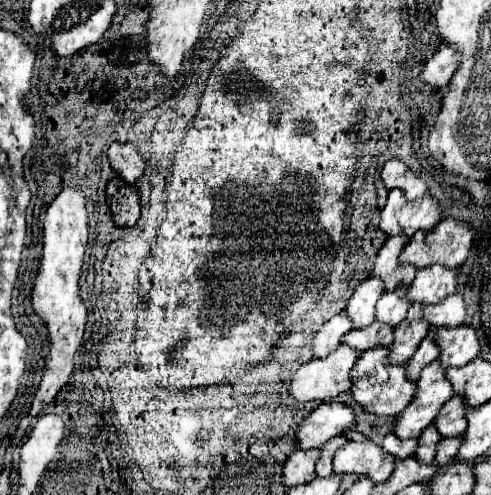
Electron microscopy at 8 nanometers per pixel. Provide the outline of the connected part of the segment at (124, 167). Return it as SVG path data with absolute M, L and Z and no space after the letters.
M114 142L108 148L108 158L112 168L126 180L136 182L144 174L146 156L140 152L140 148L132 142Z

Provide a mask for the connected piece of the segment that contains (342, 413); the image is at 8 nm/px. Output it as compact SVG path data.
M324 402L296 430L300 448L322 448L330 438L352 430L356 414L350 404Z

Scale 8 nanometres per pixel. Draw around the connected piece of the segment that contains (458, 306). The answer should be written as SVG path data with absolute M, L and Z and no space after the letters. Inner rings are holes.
M452 294L438 304L424 308L424 320L430 326L460 326L466 320L466 300L462 294Z

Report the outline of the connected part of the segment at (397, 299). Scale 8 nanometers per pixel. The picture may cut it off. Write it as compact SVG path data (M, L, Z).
M402 286L402 288L396 288L394 292L384 292L382 298L378 300L376 320L384 322L384 324L398 326L398 324L406 318L408 308L412 306L412 302L406 300L408 288L410 288L410 286Z

